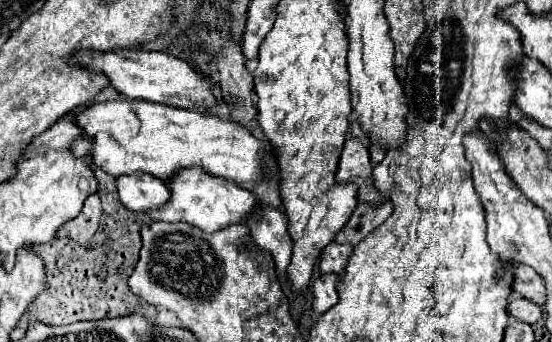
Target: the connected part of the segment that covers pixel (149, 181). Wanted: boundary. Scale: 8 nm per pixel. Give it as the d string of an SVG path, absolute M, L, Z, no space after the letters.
M129 174L117 178L117 192L127 210L147 212L159 210L171 198L171 190L159 178L151 178L151 174Z

